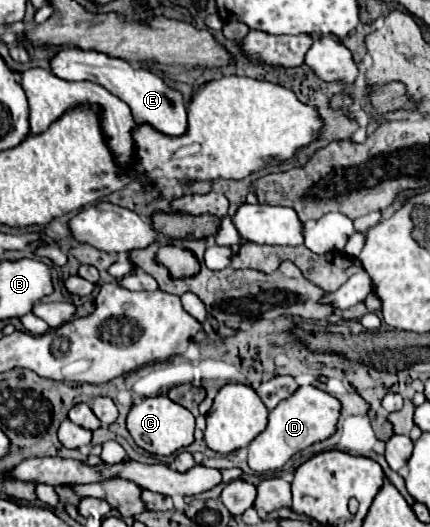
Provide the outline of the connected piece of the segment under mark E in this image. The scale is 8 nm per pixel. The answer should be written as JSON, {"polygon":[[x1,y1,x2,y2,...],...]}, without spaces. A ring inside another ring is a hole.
{"polygon":[[68,46,58,50,50,58,50,72,62,80,88,80,88,82,96,82,104,86,106,90,110,90,112,94,116,94,120,100,124,100,130,106,134,120,138,124,142,122,154,124,154,128,170,136,178,136,186,130,186,106,184,106,182,94,138,62,112,58,96,50,82,50,76,46]]}

